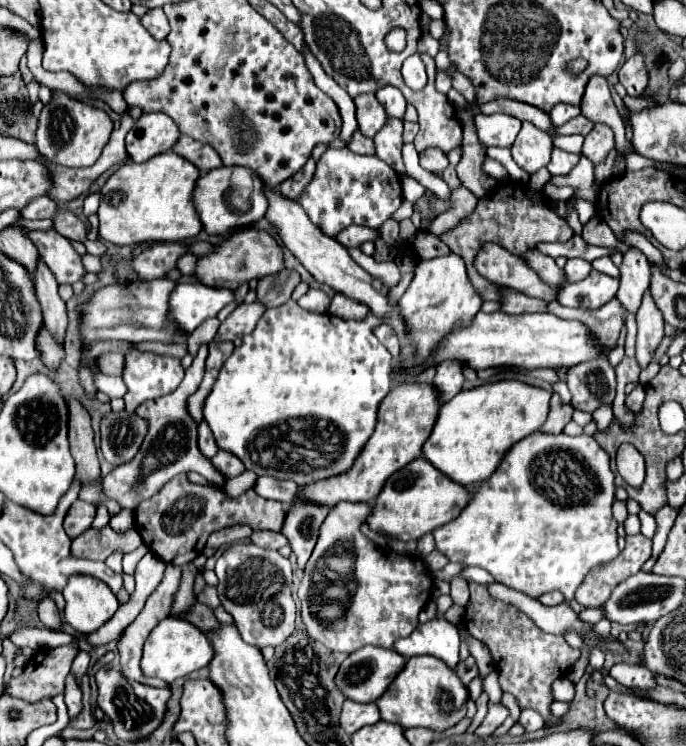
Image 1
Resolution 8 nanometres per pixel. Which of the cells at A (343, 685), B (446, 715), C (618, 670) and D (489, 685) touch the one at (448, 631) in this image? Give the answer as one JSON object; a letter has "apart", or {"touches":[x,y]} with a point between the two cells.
{"A":{"touches":[399,653]},"B":{"touches":[435,657]},"C":"apart","D":"apart"}

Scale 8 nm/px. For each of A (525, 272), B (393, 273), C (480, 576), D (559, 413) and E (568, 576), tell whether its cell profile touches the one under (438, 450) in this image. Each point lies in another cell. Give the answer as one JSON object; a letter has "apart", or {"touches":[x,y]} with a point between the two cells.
{"A":"apart","B":"apart","C":"apart","D":{"touches":[547,414]},"E":{"touches":[504,457]}}

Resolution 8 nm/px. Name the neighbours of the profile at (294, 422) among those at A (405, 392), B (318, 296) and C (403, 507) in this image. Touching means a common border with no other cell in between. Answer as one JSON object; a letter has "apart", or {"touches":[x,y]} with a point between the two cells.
{"A":{"touches":[361,448]},"B":{"touches":[309,310]},"C":"apart"}

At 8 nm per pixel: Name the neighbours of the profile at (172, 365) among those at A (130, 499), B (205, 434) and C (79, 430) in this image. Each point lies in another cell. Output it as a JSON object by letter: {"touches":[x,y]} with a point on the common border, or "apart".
{"A":{"touches":[162,395]},"B":"apart","C":"apart"}

